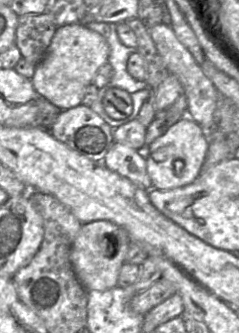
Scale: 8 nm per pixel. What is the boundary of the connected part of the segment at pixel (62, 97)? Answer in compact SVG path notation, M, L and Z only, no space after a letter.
M86 25L58 27L42 61L36 66L32 84L36 92L61 110L82 104L85 89L101 66L108 63L109 45L99 33Z

